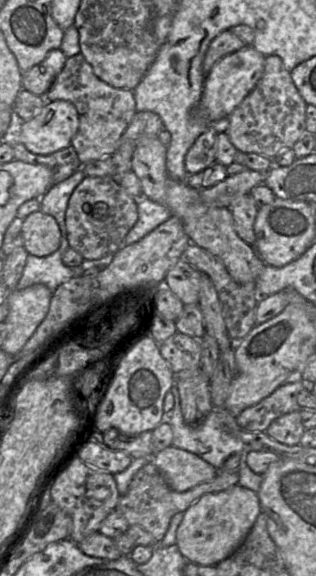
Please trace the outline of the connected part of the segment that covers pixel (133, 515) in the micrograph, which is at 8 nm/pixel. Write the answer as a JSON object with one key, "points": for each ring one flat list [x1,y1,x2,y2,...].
{"points":[[152,463,145,464,133,477,126,494,119,497,116,509,126,518,129,525,139,525,158,542,163,539,172,517,195,503,207,493,219,492,238,484,238,471,219,471,210,481,203,482,184,492,174,491,166,483,158,468]]}

